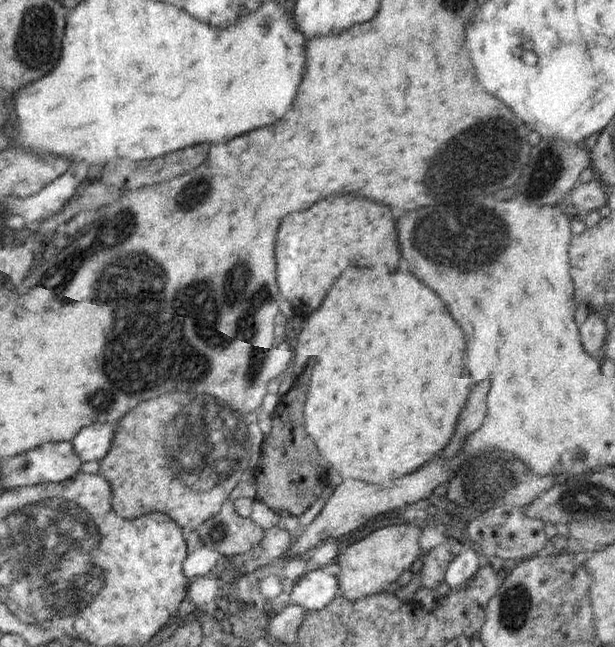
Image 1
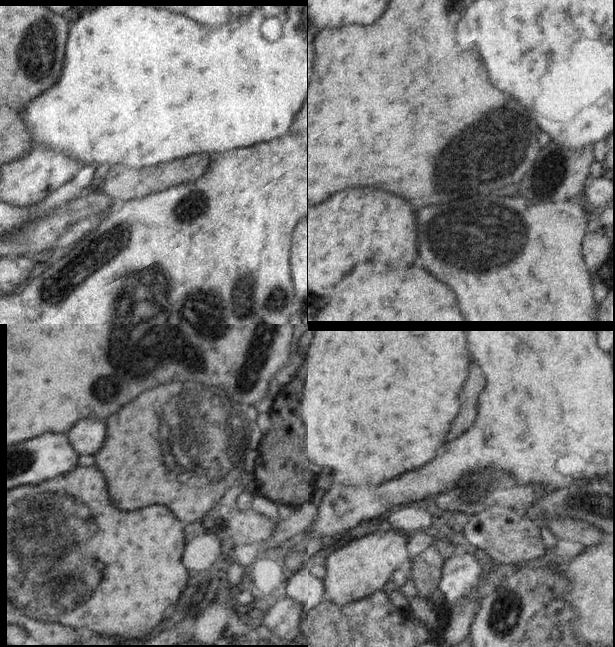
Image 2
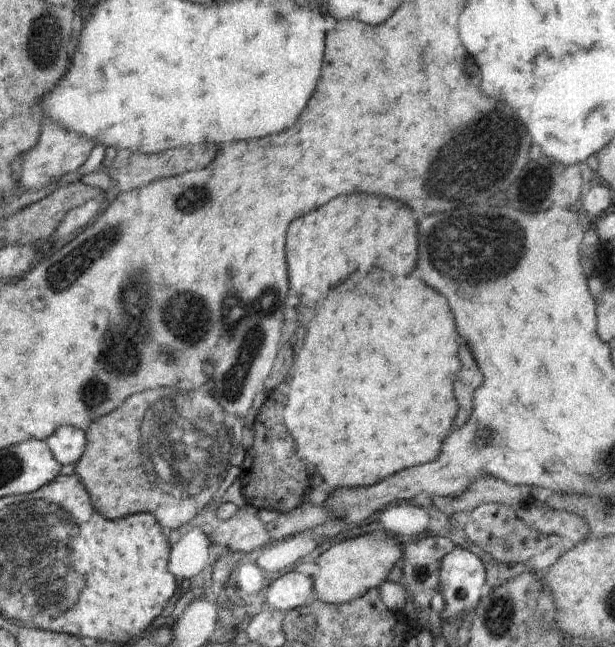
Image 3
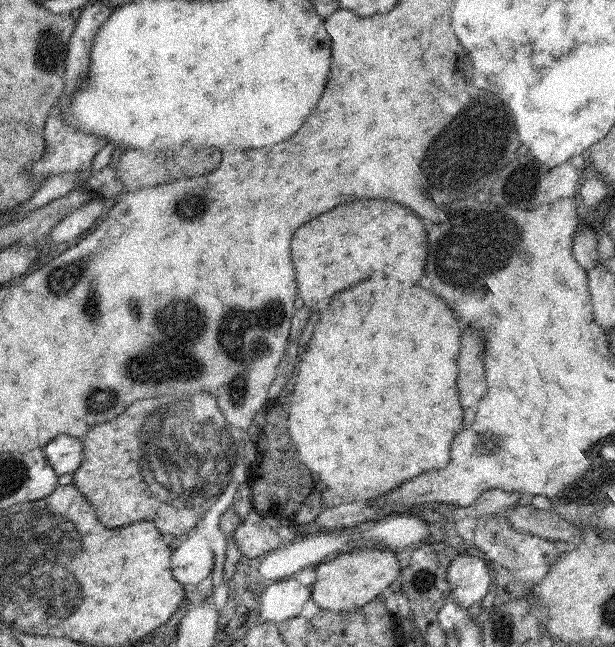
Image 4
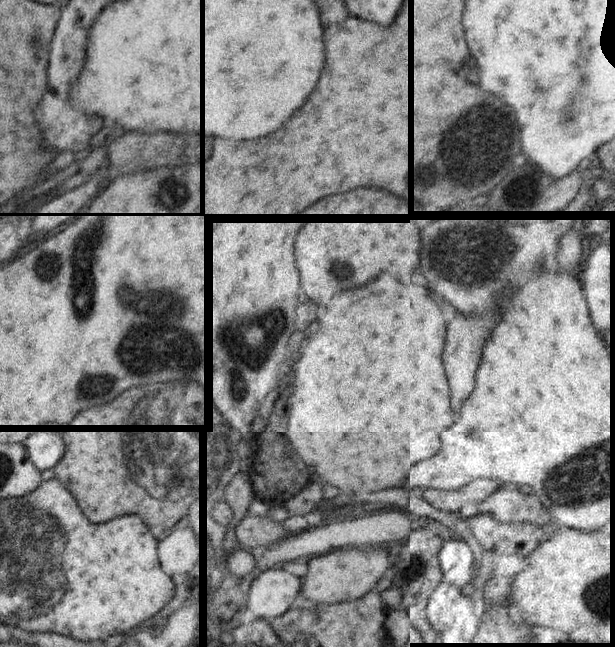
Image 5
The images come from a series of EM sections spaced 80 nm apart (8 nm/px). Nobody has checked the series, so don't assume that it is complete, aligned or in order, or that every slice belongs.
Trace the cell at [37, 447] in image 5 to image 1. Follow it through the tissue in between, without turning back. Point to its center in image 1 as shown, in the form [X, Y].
[92, 443]

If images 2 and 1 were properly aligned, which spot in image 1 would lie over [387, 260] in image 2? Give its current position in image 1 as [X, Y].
[373, 266]

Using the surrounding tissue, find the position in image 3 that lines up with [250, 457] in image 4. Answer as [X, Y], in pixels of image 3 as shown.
[245, 450]

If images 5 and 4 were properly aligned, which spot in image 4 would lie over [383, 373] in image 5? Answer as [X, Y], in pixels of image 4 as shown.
[381, 373]

